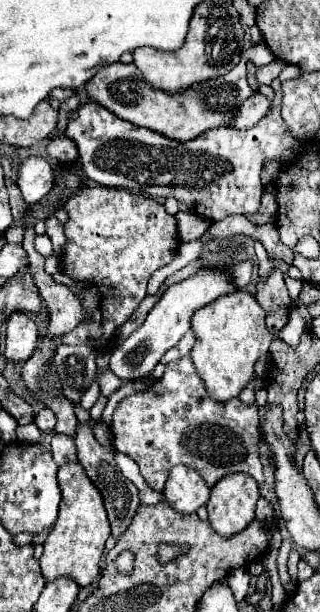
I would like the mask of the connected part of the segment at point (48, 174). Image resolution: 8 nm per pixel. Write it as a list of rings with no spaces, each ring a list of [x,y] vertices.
[[[28,157],[20,167],[16,183],[22,191],[24,201],[32,205],[46,197],[54,187],[54,171],[44,157]]]

